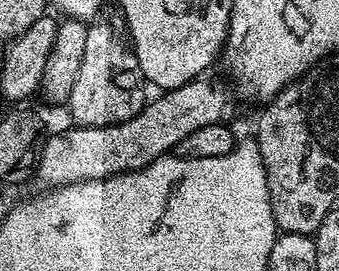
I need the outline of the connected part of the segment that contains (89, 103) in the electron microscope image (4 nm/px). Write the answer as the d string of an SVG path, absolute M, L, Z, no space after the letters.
M88 27L85 56L82 57L81 69L74 80L73 91L68 94L66 109L72 114L76 127L106 127L134 118L142 108L141 101L132 99L124 87L116 84L112 76L112 31L108 27Z

